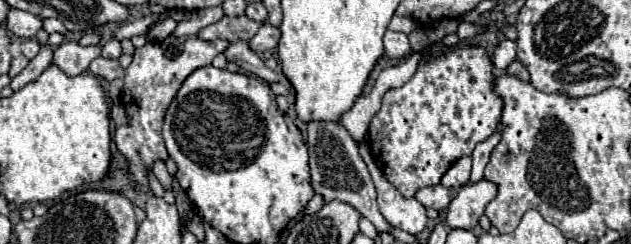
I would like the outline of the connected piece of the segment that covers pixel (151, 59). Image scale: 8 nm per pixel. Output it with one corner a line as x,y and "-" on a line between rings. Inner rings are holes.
192,35
192,37
188,37
186,47
178,59
168,59
160,51
160,45
152,43
152,41
134,51
134,61
126,69
124,93
122,93
122,103
126,107
126,115
128,115
128,127
118,127
114,141
116,141
118,151
122,151
128,157
130,175
140,191
148,189
148,179
144,173
146,167
150,169
158,157
162,161
166,161
166,157
168,157
164,141
162,141
162,121
164,121
164,113
166,113
168,105
172,103
172,99
178,93
184,79
190,73
194,73
196,69
208,67
218,53
226,51
226,45
230,45
230,43
222,41
222,39
208,43
208,41
200,41
196,35

